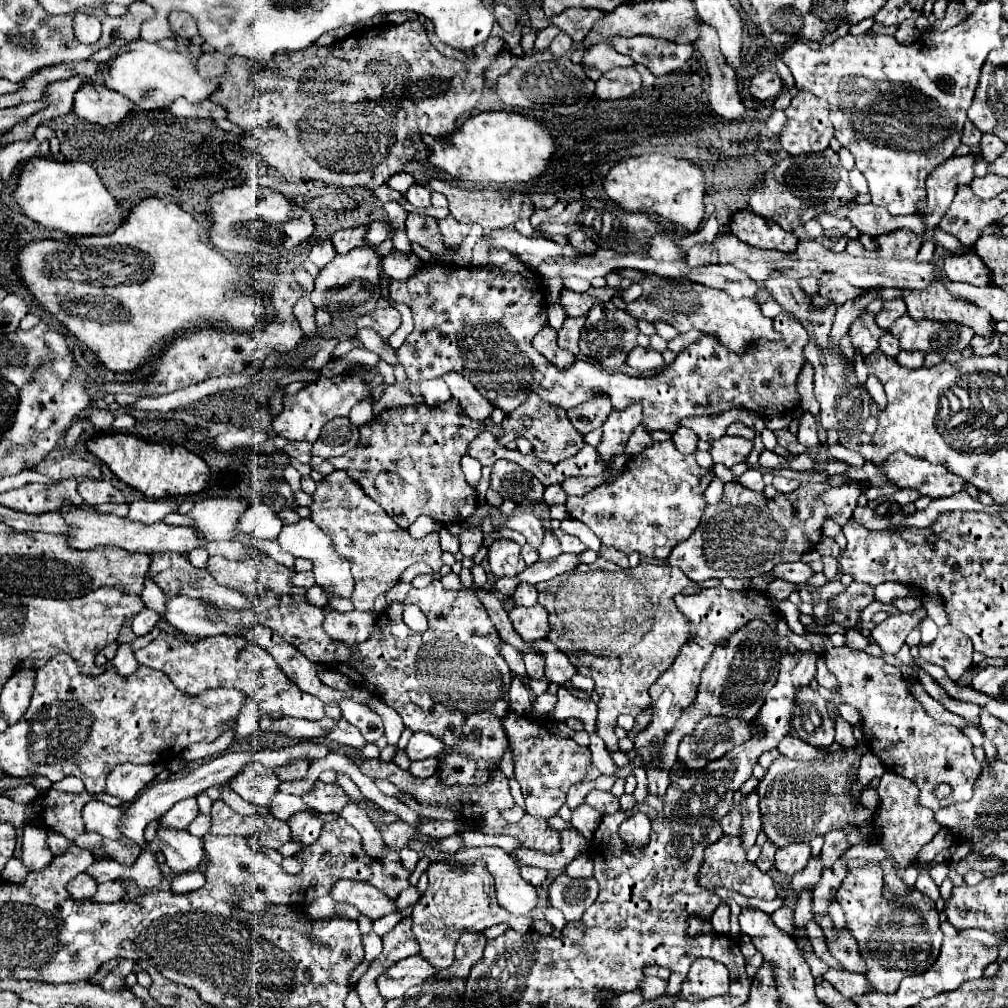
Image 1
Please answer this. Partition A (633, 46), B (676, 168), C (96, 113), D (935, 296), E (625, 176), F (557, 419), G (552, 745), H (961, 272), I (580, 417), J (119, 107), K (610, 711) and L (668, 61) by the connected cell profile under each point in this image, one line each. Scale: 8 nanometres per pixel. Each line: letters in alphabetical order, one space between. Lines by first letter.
A L
B E
C J
D
F
G
H
I
K

